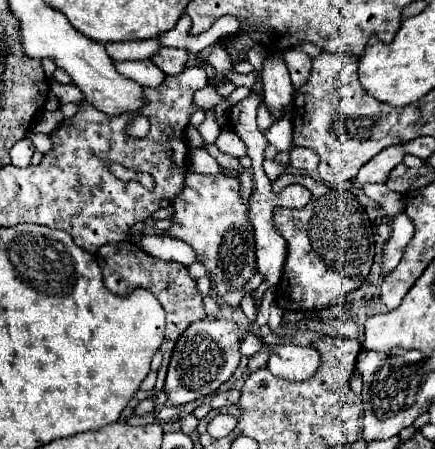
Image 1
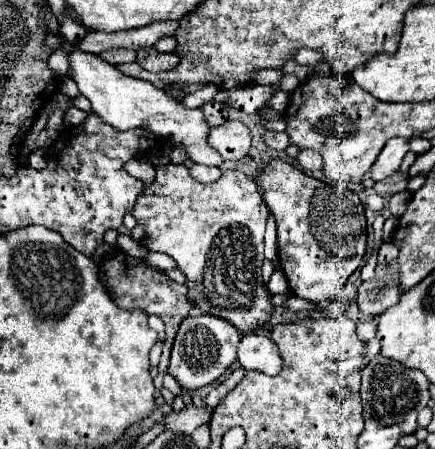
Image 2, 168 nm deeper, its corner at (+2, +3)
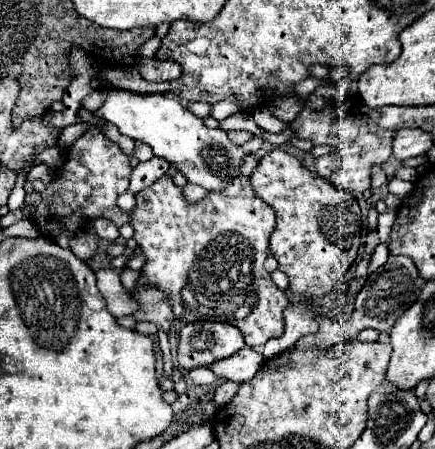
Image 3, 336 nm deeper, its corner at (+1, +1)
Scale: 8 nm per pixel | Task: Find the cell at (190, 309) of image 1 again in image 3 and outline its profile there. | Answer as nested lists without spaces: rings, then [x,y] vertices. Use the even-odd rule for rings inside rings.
[[[145,287],[135,289],[135,295],[139,301],[139,311],[133,315],[135,321],[151,321],[169,331],[171,323],[175,321],[175,315],[165,295],[157,289],[145,289]]]

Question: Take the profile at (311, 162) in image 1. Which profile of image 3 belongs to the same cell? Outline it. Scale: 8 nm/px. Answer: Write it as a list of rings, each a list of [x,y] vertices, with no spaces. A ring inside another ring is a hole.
[[[323,155],[315,161],[315,167],[323,179],[331,179],[331,175],[339,169],[339,155]]]

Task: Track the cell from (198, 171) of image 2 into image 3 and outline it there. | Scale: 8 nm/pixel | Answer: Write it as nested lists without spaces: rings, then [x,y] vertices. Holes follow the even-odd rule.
[[[185,185],[183,187],[183,197],[187,199],[187,203],[199,203],[205,195],[207,195],[207,191],[199,185]]]

